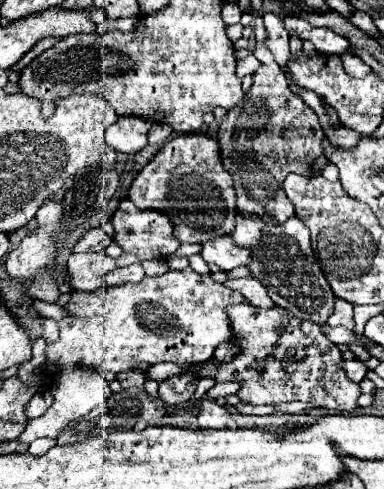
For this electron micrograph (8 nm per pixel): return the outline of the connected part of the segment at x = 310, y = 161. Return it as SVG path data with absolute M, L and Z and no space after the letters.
M256 16L254 22L256 44L252 53L262 61L262 67L256 71L252 89L244 95L240 107L228 111L228 117L220 123L216 139L220 143L222 165L234 179L236 207L248 215L268 213L282 221L294 215L294 207L282 187L286 175L316 175L328 161L322 151L324 129L320 127L314 109L298 95L290 93L286 73L278 67L266 46L263 18Z

